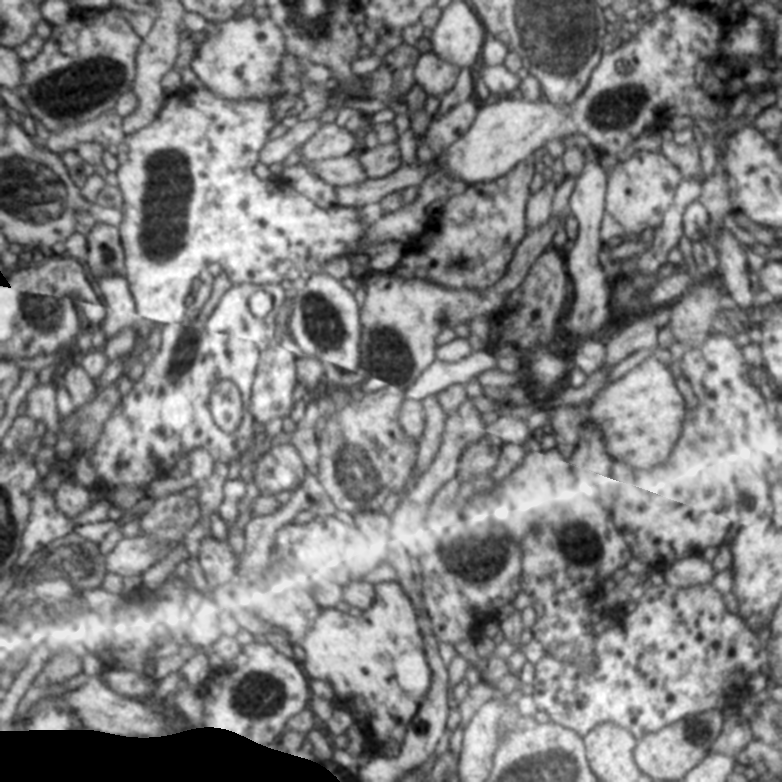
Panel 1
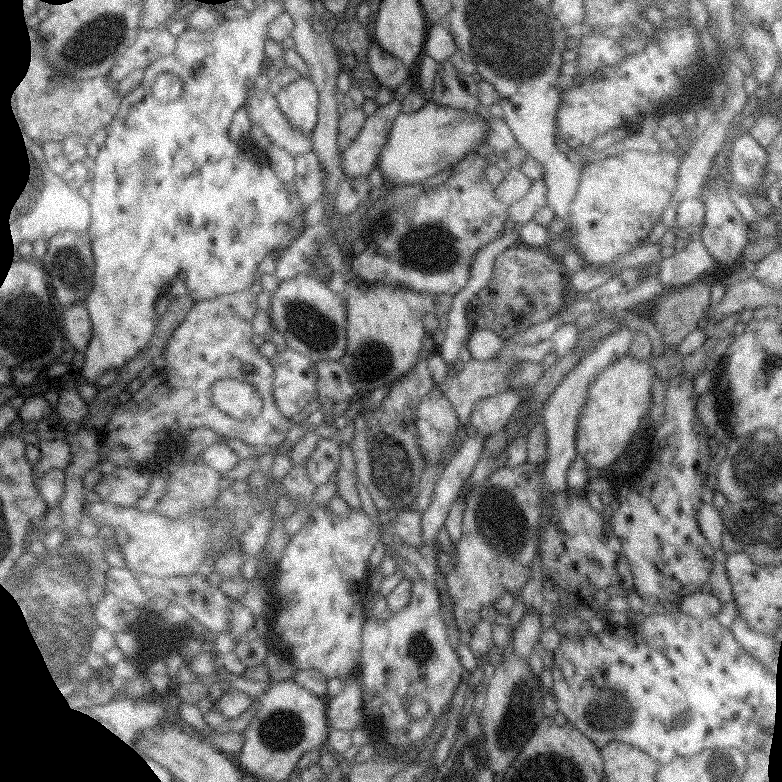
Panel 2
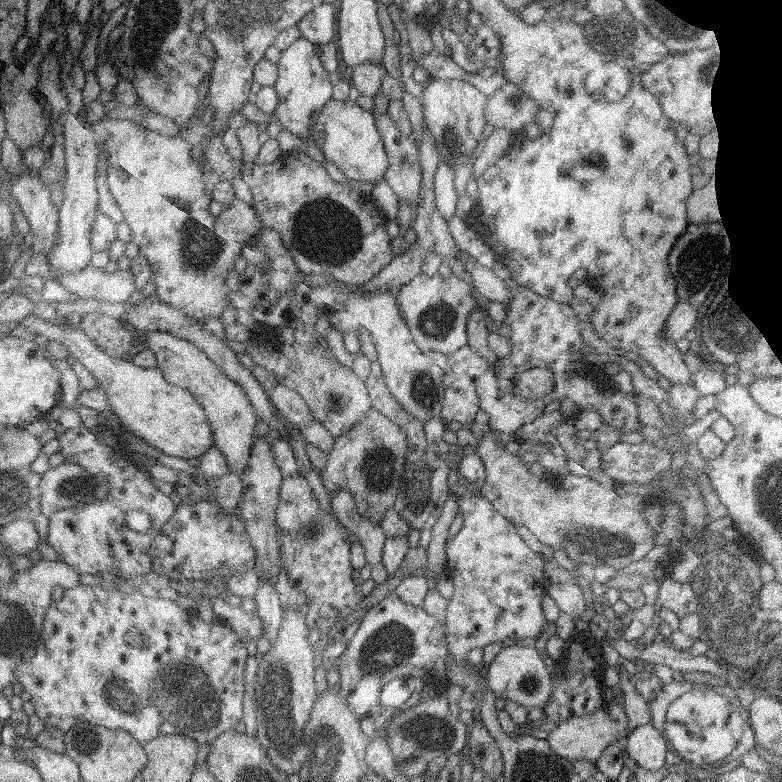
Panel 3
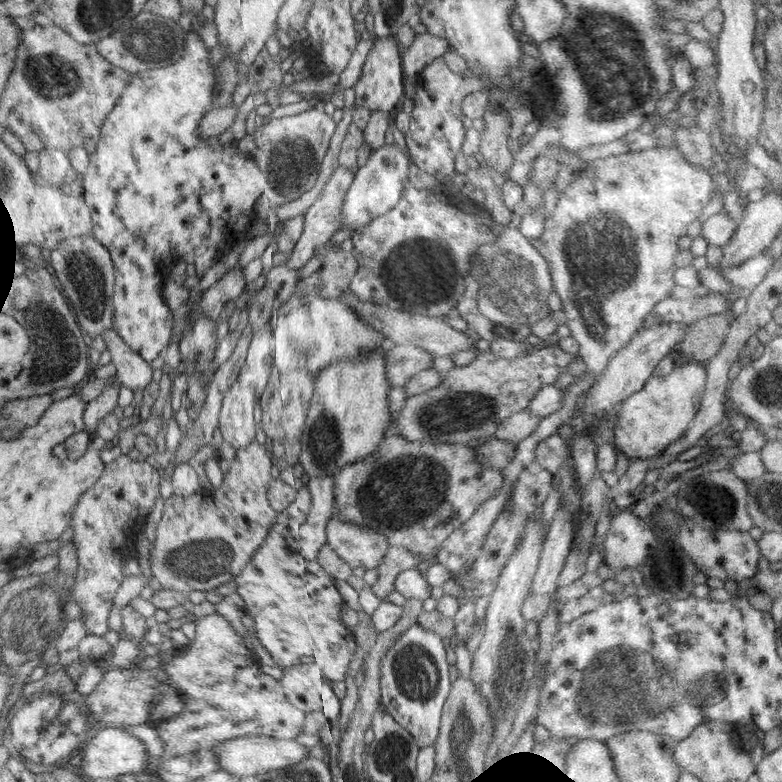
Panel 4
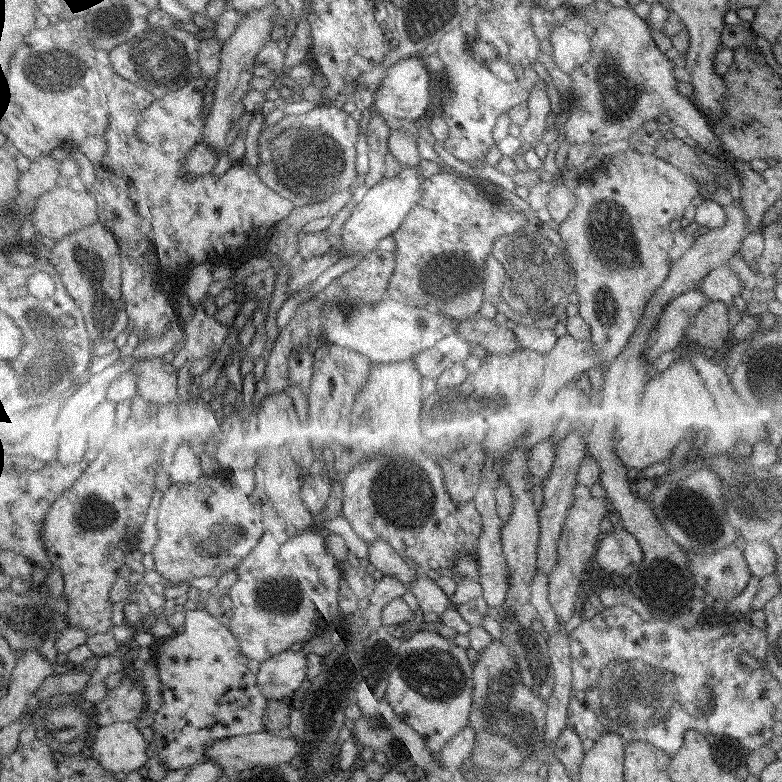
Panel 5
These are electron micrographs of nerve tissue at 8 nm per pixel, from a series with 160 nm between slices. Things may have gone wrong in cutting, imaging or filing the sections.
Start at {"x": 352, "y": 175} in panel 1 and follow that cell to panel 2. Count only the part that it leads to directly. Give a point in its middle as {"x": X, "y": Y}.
{"x": 261, "y": 109}

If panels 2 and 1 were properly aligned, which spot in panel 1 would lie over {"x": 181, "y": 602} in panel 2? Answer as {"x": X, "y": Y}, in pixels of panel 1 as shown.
{"x": 165, "y": 592}

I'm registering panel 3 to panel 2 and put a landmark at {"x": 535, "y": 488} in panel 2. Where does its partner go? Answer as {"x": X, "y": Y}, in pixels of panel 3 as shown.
{"x": 270, "y": 498}

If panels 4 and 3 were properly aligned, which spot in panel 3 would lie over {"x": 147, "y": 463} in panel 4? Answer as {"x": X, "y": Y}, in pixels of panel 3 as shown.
{"x": 620, "y": 439}

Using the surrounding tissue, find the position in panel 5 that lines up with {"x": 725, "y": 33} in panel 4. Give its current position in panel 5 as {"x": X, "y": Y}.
{"x": 691, "y": 52}

